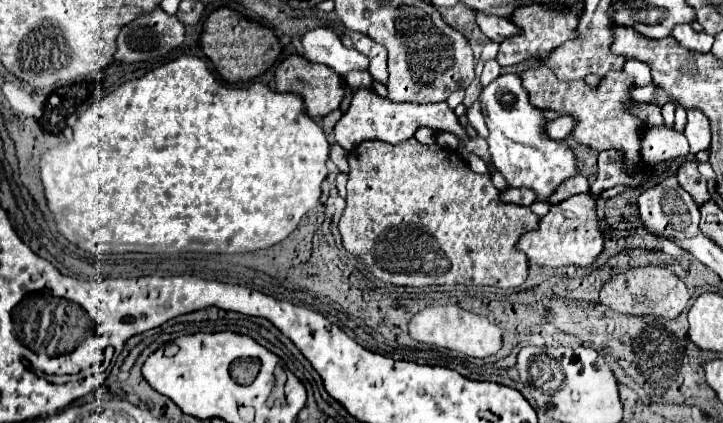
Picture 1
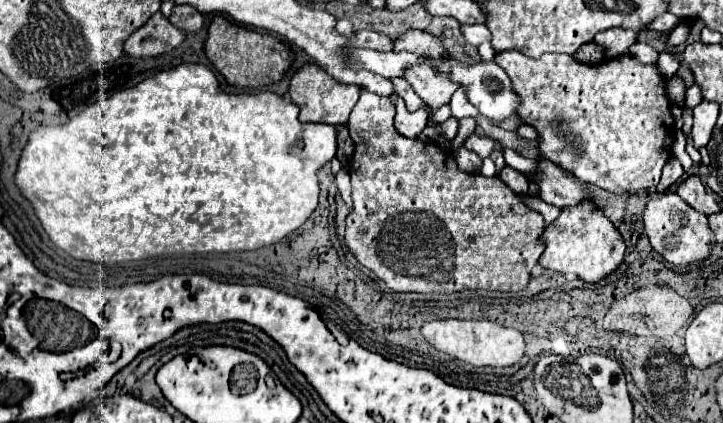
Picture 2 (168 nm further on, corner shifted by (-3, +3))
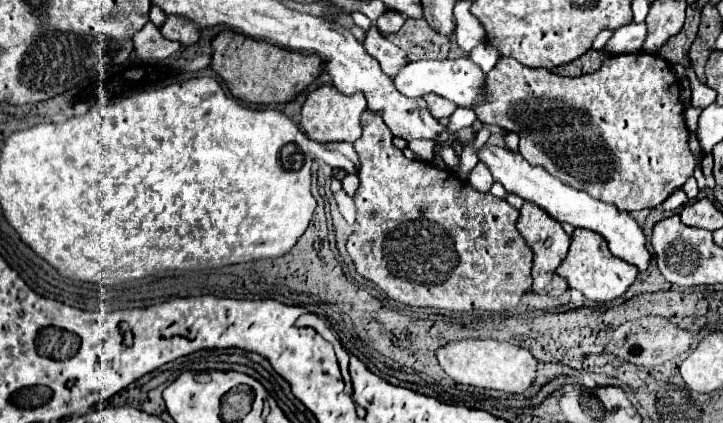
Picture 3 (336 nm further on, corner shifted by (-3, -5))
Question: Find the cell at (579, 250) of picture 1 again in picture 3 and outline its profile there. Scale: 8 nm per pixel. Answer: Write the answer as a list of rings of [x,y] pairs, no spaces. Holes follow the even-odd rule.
[[[577,228],[575,236],[571,240],[569,254],[563,260],[563,264],[559,266],[557,274],[569,282],[569,288],[575,288],[575,290],[583,292],[589,300],[611,302],[615,298],[621,298],[629,290],[629,286],[635,282],[639,270],[637,270],[637,266],[631,266],[631,264],[623,262],[621,258],[613,256],[609,252],[603,236],[599,236],[591,230]]]

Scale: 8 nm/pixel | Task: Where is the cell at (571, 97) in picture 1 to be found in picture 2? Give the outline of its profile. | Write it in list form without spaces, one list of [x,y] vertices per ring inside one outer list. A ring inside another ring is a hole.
[[[509,50],[497,54],[495,60],[509,74],[513,90],[523,98],[517,116],[537,128],[539,150],[551,162],[571,170],[579,180],[609,192],[639,192],[659,182],[661,170],[671,156],[675,126],[665,94],[665,80],[657,66],[643,66],[631,54],[611,58],[603,64],[583,64],[569,54],[543,54],[535,60]]]

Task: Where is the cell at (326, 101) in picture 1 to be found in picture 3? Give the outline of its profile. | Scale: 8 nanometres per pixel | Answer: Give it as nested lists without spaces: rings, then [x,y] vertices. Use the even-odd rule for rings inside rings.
[[[321,86],[315,92],[311,92],[301,108],[301,126],[307,132],[307,136],[315,142],[327,144],[327,142],[355,142],[361,136],[361,124],[359,118],[365,110],[367,102],[361,92],[353,96],[345,96],[333,86]]]

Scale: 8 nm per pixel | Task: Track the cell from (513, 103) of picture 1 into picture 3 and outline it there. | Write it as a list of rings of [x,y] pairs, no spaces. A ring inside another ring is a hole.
[[[445,58],[445,60],[419,60],[409,62],[399,70],[399,74],[393,78],[397,90],[409,98],[425,96],[429,92],[439,94],[451,102],[455,102],[461,108],[473,108],[481,100],[485,100],[485,74],[469,60],[469,58]]]

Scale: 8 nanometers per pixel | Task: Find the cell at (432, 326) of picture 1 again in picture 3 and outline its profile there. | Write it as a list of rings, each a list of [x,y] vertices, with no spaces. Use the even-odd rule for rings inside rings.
[[[461,340],[449,342],[437,350],[437,360],[447,376],[457,384],[475,388],[491,388],[507,394],[523,394],[531,388],[537,376],[537,360],[529,350],[497,340]]]

